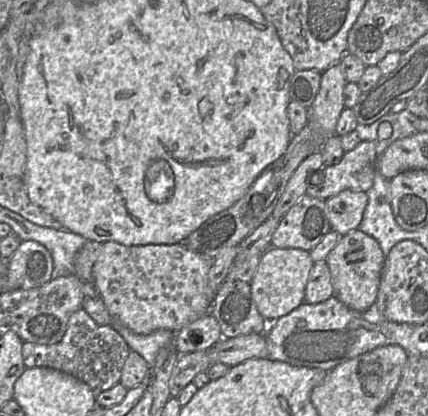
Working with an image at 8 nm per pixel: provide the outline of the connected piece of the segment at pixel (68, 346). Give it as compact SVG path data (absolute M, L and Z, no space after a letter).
M83 307L69 318L61 341L52 345L23 342L22 357L26 368L48 367L70 374L85 382L95 397L118 382L130 348L112 325L99 325Z

